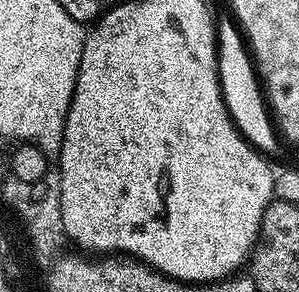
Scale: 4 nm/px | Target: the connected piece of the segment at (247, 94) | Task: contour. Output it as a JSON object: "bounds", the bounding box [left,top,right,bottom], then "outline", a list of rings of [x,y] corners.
{"bounds":[217,19,273,153],"outline":[[[234,19],[219,20],[217,24],[217,47],[219,49],[219,85],[223,91],[223,101],[229,114],[235,120],[240,134],[259,149],[260,152],[270,153],[271,128],[273,132],[273,116],[265,99],[264,89],[257,75],[253,57],[245,43],[245,37],[237,27]]]}

